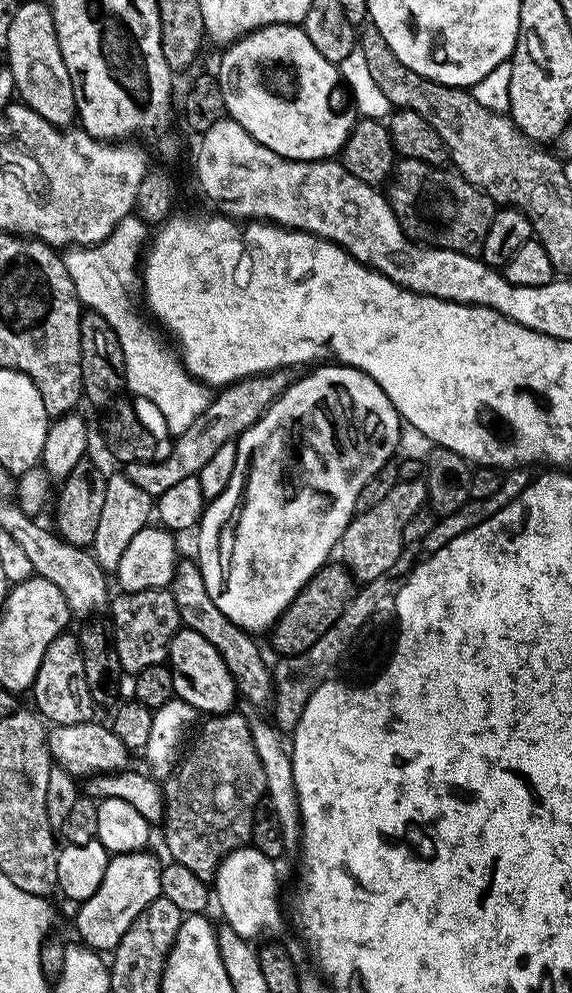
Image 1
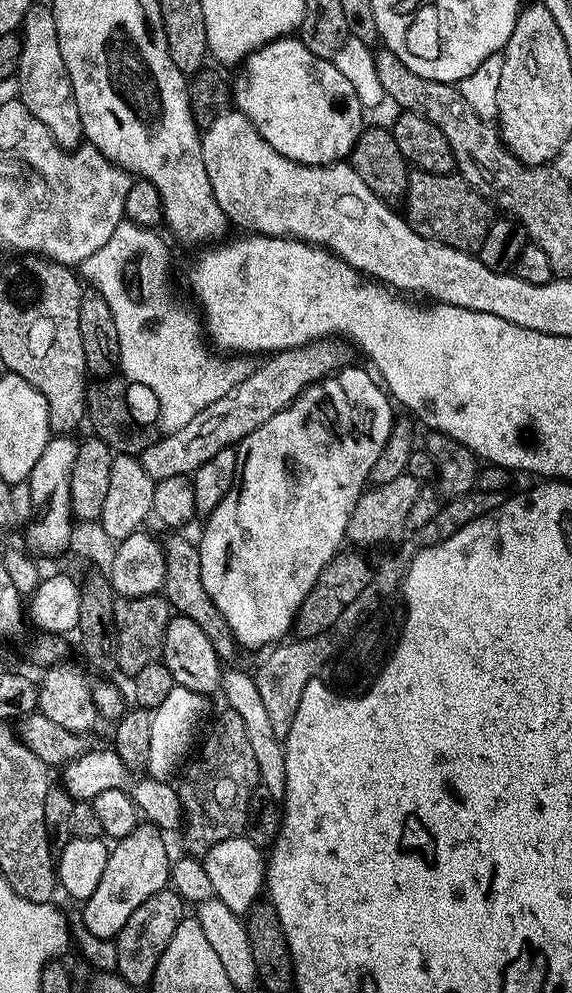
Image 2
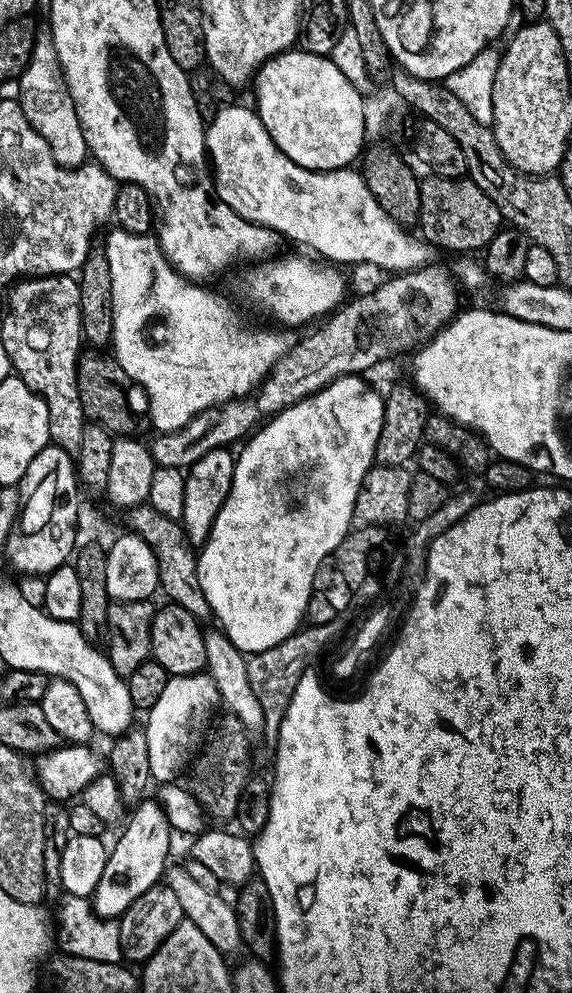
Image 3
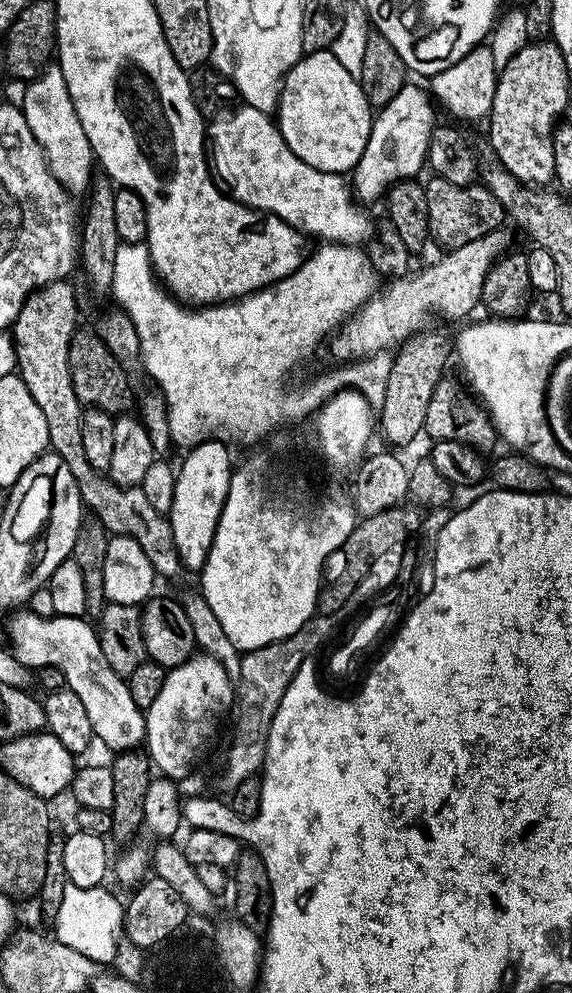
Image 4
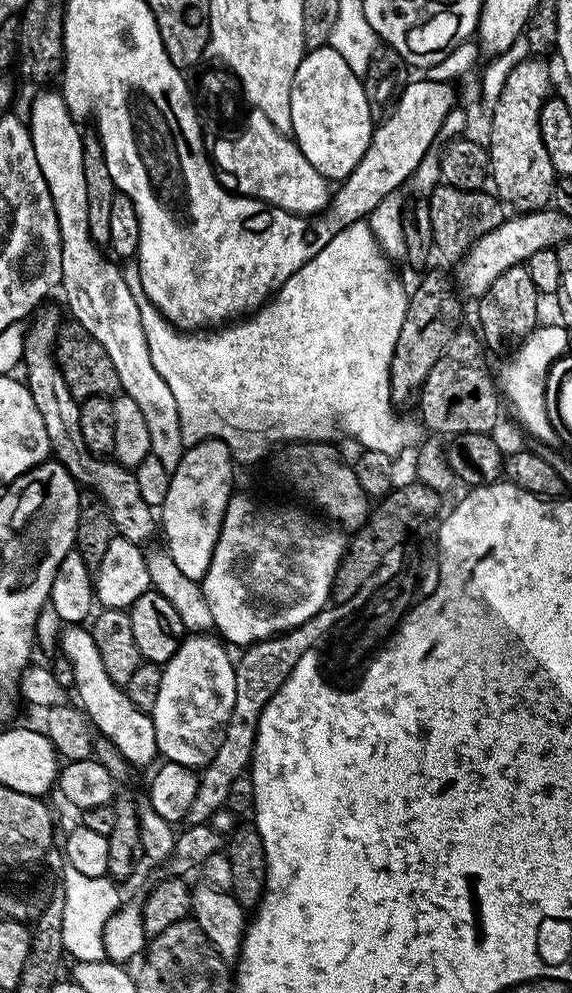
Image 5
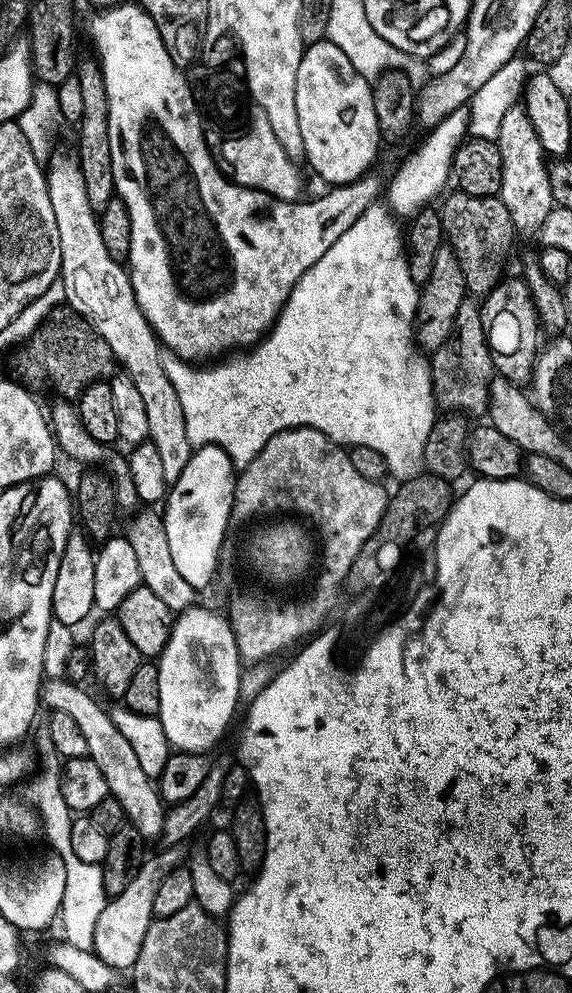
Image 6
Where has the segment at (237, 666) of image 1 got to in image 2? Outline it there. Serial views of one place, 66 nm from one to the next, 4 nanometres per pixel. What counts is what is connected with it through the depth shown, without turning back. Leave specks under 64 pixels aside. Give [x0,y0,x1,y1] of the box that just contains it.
[162,534,238,662]

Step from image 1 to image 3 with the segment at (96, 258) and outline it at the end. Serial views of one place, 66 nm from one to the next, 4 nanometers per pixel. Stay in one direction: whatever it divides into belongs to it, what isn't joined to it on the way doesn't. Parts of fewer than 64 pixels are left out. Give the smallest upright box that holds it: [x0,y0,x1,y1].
[102,230,290,433]

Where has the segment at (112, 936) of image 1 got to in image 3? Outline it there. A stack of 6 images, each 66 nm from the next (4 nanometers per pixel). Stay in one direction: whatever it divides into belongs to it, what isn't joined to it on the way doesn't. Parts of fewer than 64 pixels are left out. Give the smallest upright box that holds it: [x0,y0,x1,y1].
[91,798,174,917]

